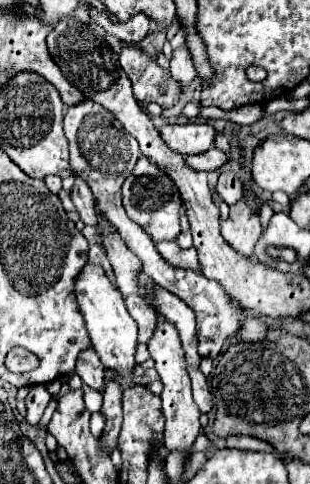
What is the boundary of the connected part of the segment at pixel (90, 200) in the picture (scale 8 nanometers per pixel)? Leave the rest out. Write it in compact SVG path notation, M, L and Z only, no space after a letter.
M75 176L75 184L71 188L71 200L81 216L81 220L89 226L95 228L95 222L97 222L97 212L95 212L95 198L93 198L93 192L91 188L87 186L87 182L79 180L79 176Z

